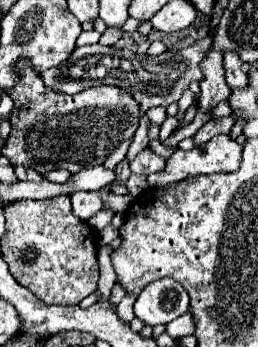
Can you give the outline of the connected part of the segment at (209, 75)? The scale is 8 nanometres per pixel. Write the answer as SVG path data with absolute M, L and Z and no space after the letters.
M208 48L208 54L204 56L202 62L202 74L204 78L200 80L200 98L198 98L198 114L194 118L192 124L176 130L176 134L172 134L168 140L164 140L162 144L166 148L174 148L178 146L180 140L190 138L196 134L196 130L210 120L210 110L220 102L228 98L228 84L224 78L224 66L222 66L222 54L214 48Z

